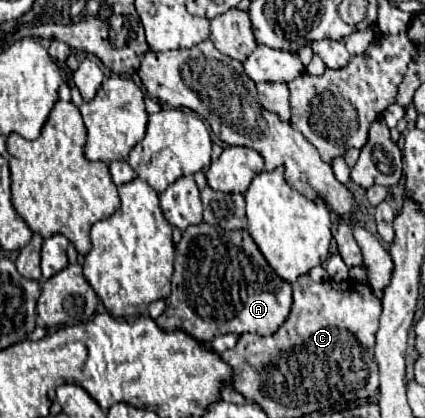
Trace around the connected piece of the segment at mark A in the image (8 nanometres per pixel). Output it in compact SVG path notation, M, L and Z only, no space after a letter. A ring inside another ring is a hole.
M203 222L183 230L175 252L171 294L165 298L165 306L165 312L155 320L165 332L183 330L195 340L213 340L223 334L241 336L245 332L271 336L289 316L293 288L273 272L247 230L227 232L221 226ZM243 242L251 242L251 258L245 254Z

